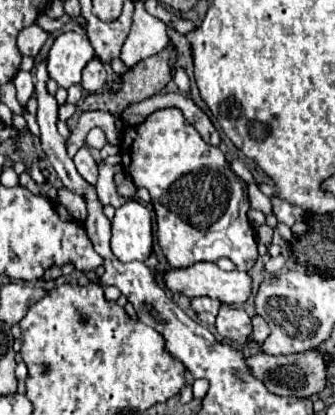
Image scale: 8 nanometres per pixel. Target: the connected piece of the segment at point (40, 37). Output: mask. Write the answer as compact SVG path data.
M33 23L19 33L17 47L21 49L21 55L35 57L41 51L41 47L45 45L45 41L47 41L47 33L41 29L41 25Z

